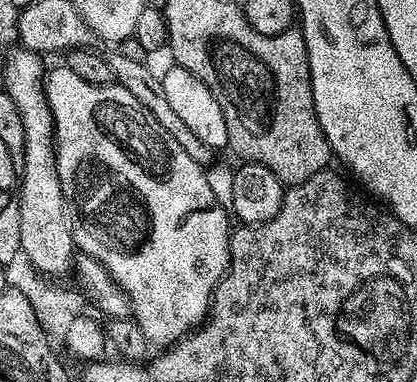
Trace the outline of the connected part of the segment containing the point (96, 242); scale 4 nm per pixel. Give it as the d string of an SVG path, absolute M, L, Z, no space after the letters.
M59 67L45 74L44 88L48 107L54 116L54 148L58 150L58 174L60 175L60 187L64 191L66 200L66 212L70 215L70 230L74 236L74 244L79 254L85 255L91 261L98 261L106 268L108 275L119 287L126 292L130 301L133 320L137 321L140 331L151 342L166 341L173 343L180 337L186 336L192 329L198 328L206 320L210 311L210 297L214 288L225 275L230 262L230 234L232 232L231 218L224 206L217 202L208 185L207 170L198 165L195 159L184 151L183 147L156 123L156 119L142 106L140 99L132 95L124 86L117 83L109 85L93 85L84 83L80 75L75 75L71 69Z

